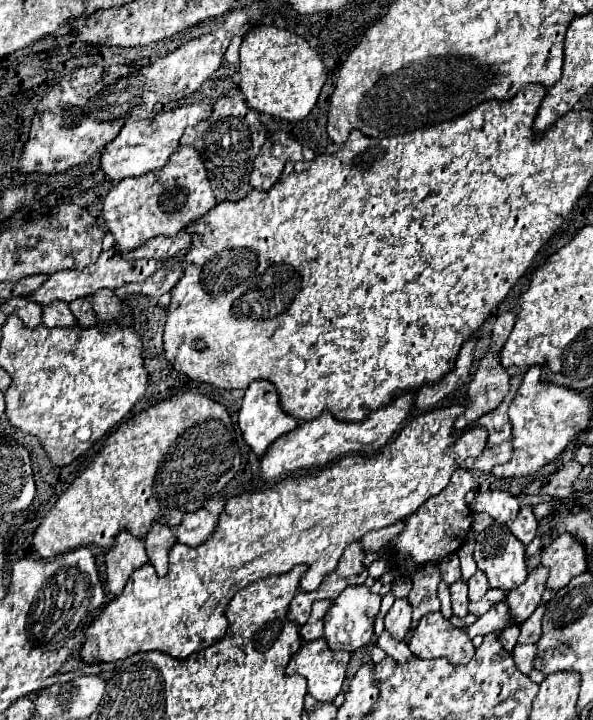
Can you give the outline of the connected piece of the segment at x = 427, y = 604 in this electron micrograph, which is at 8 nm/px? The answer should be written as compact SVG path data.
M427 564L417 568L412 577L412 590L407 597L412 606L412 619L420 620L425 614L440 610L437 584L441 582L439 566Z

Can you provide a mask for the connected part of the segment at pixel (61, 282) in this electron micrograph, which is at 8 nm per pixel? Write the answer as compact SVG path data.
M105 250L99 260L83 270L67 270L67 272L57 272L53 276L49 276L41 288L37 288L33 294L27 296L27 300L31 302L37 302L39 306L47 306L49 302L73 302L77 298L83 298L83 296L89 296L97 290L103 290L103 288L109 288L109 290L115 290L115 288L121 288L123 284L129 284L129 282L143 282L145 278L149 278L151 274L155 274L157 266L155 260L125 260L119 252L115 250Z

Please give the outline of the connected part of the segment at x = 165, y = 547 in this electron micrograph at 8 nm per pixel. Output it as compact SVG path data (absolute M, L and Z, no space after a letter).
M155 522L151 532L145 536L145 550L149 556L149 564L153 564L157 576L165 576L169 572L167 558L173 544L177 544L173 528L163 526L159 522Z

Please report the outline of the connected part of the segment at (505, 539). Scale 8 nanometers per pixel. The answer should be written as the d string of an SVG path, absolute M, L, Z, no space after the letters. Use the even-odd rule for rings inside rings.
M493 524L477 534L475 544L477 568L487 574L489 586L499 590L513 590L527 578L525 546L509 534L507 526Z

